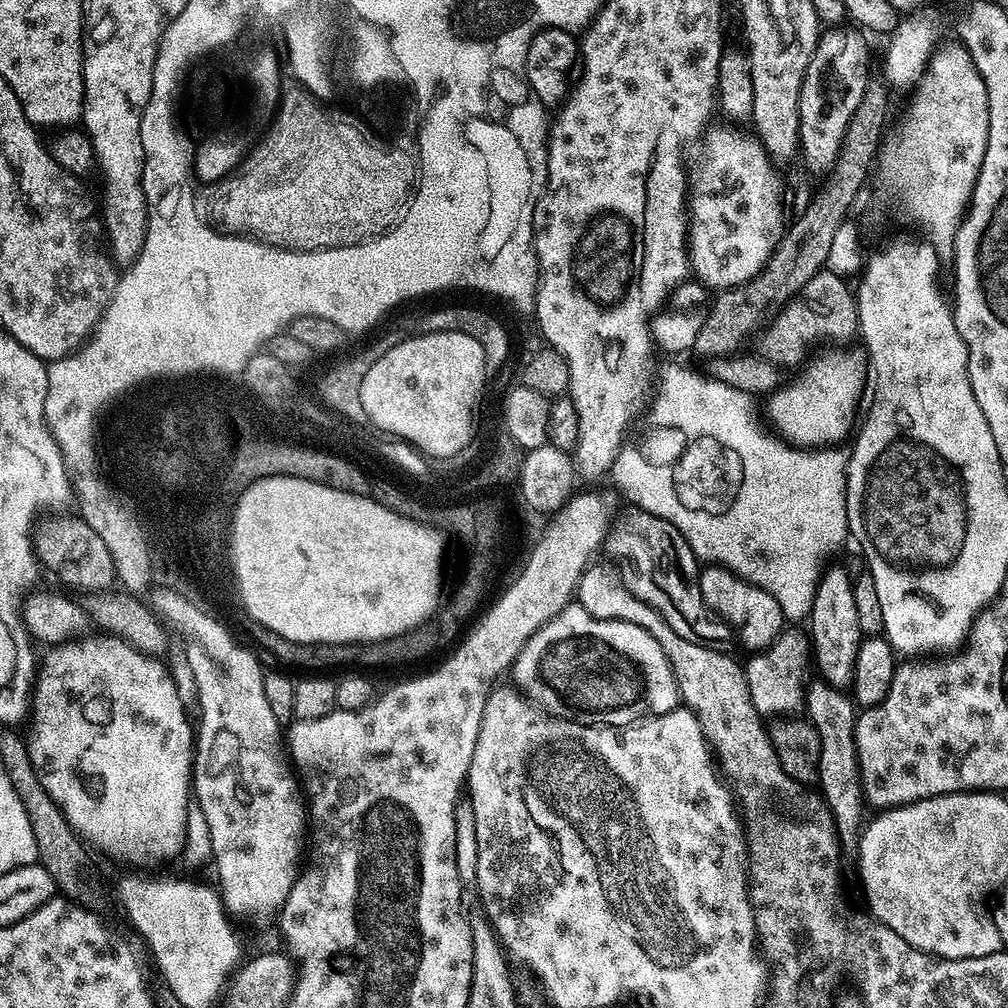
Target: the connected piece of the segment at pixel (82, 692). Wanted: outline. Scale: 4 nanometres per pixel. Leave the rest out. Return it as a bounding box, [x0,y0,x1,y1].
[26,634,194,868]

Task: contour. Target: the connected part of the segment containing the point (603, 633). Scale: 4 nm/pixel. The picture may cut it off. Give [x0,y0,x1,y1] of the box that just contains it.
[510,602,681,726]

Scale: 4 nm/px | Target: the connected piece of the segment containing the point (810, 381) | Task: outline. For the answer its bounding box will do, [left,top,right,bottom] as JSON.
[767,346,868,450]

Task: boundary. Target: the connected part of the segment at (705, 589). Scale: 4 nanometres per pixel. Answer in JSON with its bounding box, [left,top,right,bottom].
[700,566,786,654]

